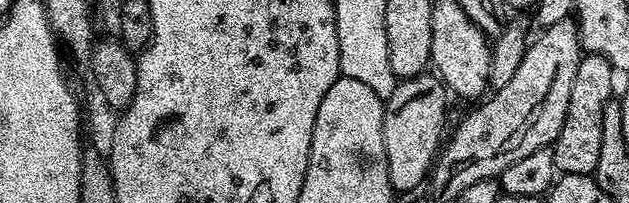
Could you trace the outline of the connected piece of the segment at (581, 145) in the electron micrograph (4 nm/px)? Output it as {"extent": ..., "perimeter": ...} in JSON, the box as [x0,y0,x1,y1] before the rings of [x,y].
{"extent":[553,55,612,175],"perimeter":[[[587,55],[577,67],[577,75],[573,75],[573,91],[569,91],[569,111],[565,115],[565,123],[561,127],[561,135],[557,135],[553,152],[555,168],[563,175],[591,175],[597,167],[597,158],[601,156],[601,119],[607,102],[612,100],[611,93],[612,66],[603,57]]]}

